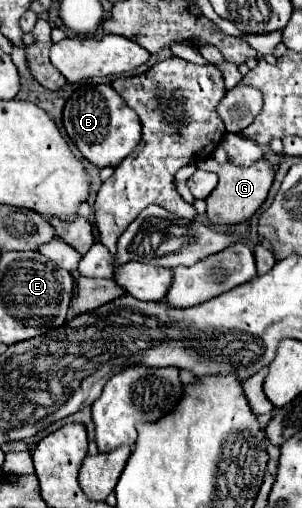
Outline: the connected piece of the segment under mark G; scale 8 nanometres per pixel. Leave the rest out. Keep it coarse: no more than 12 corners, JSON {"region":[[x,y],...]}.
{"region":[[213,158],[219,176],[205,200],[213,226],[249,220],[275,176],[269,160],[241,168]]}

